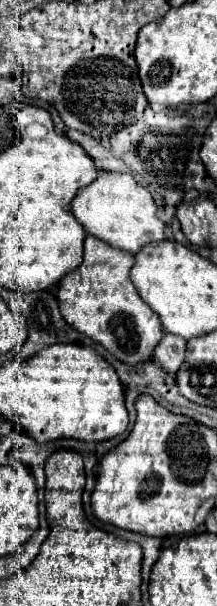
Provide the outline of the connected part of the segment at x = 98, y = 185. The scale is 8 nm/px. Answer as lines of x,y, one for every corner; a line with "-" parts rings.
100,172
94,182
78,190
70,202
70,210
88,234
98,236
106,244
132,254
136,254
148,242
166,238
164,222
156,216
152,194
144,190
130,174

